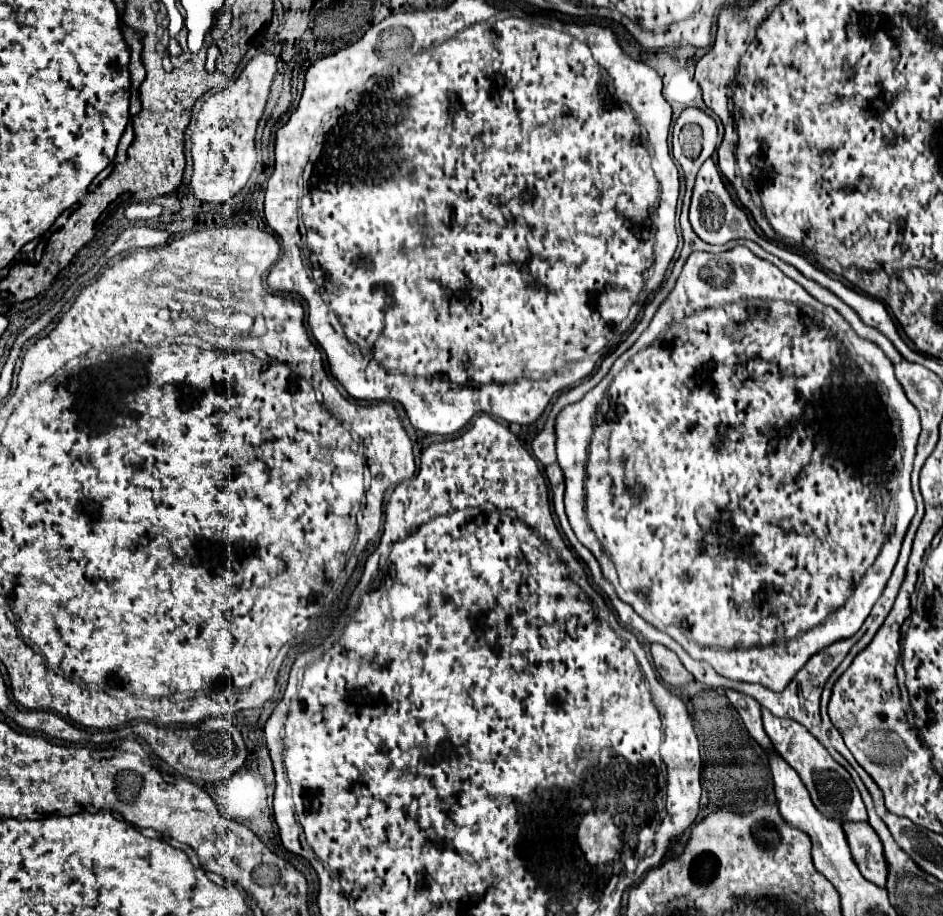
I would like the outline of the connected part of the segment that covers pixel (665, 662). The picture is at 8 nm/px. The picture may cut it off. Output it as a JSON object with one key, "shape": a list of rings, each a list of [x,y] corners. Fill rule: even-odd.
{"shape":[[[651,645],[651,655],[653,655],[653,663],[661,675],[661,679],[669,685],[669,687],[683,687],[687,683],[693,681],[693,675],[681,665],[679,657],[669,651],[663,645]]]}

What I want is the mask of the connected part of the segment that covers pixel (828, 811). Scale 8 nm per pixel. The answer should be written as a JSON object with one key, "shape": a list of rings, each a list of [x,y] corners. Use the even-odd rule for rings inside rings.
{"shape":[[[763,709],[763,725],[765,725],[765,731],[767,731],[773,747],[799,773],[817,811],[823,811],[825,817],[833,819],[839,825],[867,821],[867,809],[863,805],[863,799],[861,799],[859,789],[853,783],[851,775],[837,761],[831,759],[831,755],[825,751],[825,747],[803,725],[799,725],[793,719],[773,717],[767,709]]]}

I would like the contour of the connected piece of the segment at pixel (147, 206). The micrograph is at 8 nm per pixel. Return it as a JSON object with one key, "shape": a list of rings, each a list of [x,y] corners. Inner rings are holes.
{"shape":[[[131,202],[129,207],[125,209],[125,217],[131,221],[143,221],[143,219],[151,219],[151,217],[159,217],[161,215],[161,205],[147,202]]]}

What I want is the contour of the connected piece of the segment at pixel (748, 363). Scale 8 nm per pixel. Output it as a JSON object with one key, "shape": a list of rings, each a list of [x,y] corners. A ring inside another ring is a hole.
{"shape":[[[733,247],[723,253],[695,251],[693,255],[689,255],[681,275],[677,277],[673,291],[661,303],[649,327],[635,341],[635,345],[616,360],[609,373],[581,401],[565,407],[555,419],[557,463],[561,465],[565,479],[566,515],[573,531],[579,535],[577,539],[595,555],[605,579],[615,587],[617,595],[625,603],[629,603],[639,617],[643,617],[655,629],[673,637],[693,659],[707,661],[721,677],[729,677],[733,681],[745,681],[745,683],[759,683],[771,691],[783,691],[789,685],[789,681],[795,677],[795,673],[817,651],[831,645],[833,641],[855,635],[863,625],[863,621],[867,619],[867,615],[871,613],[871,607],[875,605],[875,601],[881,597],[889,581],[889,575],[897,563],[901,541],[911,521],[911,519],[905,519],[905,515],[915,513],[915,499],[911,493],[911,471],[913,471],[919,433],[921,433],[921,425],[919,425],[917,409],[911,405],[905,391],[901,391],[901,385],[893,375],[893,363],[889,363],[885,353],[875,343],[869,343],[859,335],[853,335],[853,331],[849,331],[849,323],[845,323],[845,319],[841,319],[841,315],[837,315],[833,307],[825,307],[823,303],[817,303],[799,283],[783,275],[773,263],[753,255],[747,247]],[[739,299],[749,299],[749,303],[723,305]],[[769,299],[781,299],[791,303],[769,303]],[[797,305],[827,309],[827,315],[841,327],[841,331],[845,331],[844,341],[846,342],[841,343],[841,339],[837,339],[833,331],[825,331],[825,327],[821,327],[821,319],[813,317],[811,309],[797,307]],[[845,344],[853,345],[855,351],[865,357],[865,361],[875,365],[879,379],[871,369],[871,365],[863,369],[863,361],[859,359],[859,355],[851,347],[845,347]]]}

